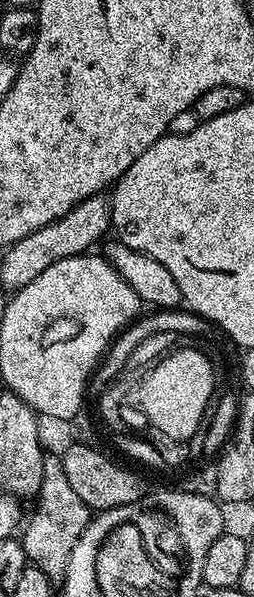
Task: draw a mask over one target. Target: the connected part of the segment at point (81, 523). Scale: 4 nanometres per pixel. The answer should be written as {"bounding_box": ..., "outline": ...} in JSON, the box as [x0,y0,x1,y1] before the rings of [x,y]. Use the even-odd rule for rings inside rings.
{"bounding_box":[19,456,91,579],"outline":[[[46,456],[45,478],[35,504],[37,511],[30,519],[29,526],[28,521],[24,526],[25,534],[23,529],[19,537],[26,558],[51,579],[64,578],[65,569],[69,565],[69,553],[73,550],[73,544],[80,538],[81,532],[87,527],[91,510],[83,503],[83,499],[79,499],[79,495],[75,495],[75,487],[71,487],[63,471],[60,456]]]}

